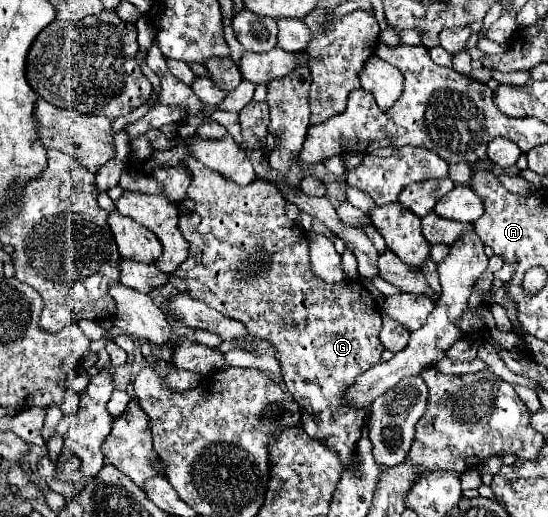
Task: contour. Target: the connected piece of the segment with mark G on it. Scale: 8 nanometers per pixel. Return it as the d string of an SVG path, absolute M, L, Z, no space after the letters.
M191 154L181 160L191 174L191 184L187 196L195 202L193 214L179 216L179 230L189 242L187 260L171 274L169 284L153 290L151 298L159 308L177 292L189 292L193 298L219 310L223 316L239 320L251 336L269 340L279 352L277 360L283 368L283 380L289 394L301 406L301 426L311 438L323 440L327 446L341 454L343 466L351 466L355 442L361 436L365 410L345 410L337 398L353 386L357 374L363 374L371 366L379 364L383 354L383 342L379 340L381 314L375 308L369 292L357 280L345 280L339 284L327 284L311 272L309 266L309 244L307 232L285 216L285 196L267 180L253 180L249 186L237 186L215 174Z

